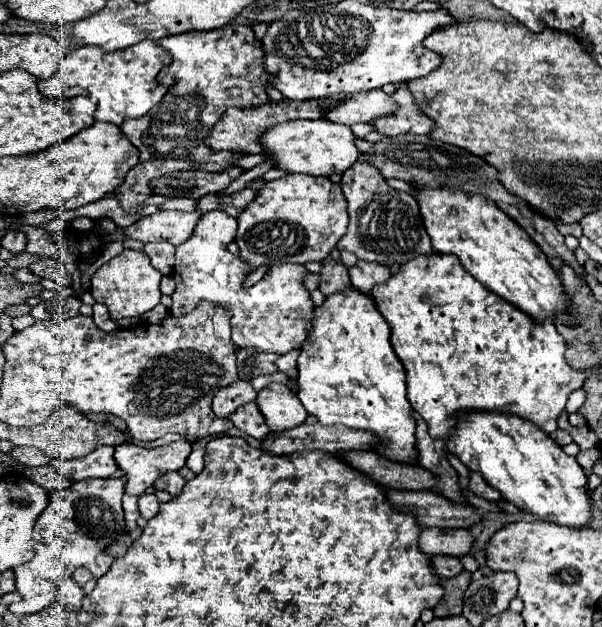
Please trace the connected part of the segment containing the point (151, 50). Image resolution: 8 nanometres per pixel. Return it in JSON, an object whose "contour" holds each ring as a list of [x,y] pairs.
{"contour":[[[142,41],[114,53],[104,53],[100,47],[84,45],[68,53],[50,79],[38,80],[38,91],[44,97],[56,99],[88,97],[96,105],[94,122],[110,121],[120,125],[124,119],[138,119],[146,115],[152,107],[162,101],[174,83],[174,78],[166,75],[158,81],[156,77],[168,63],[172,63],[170,53],[152,41]]]}

